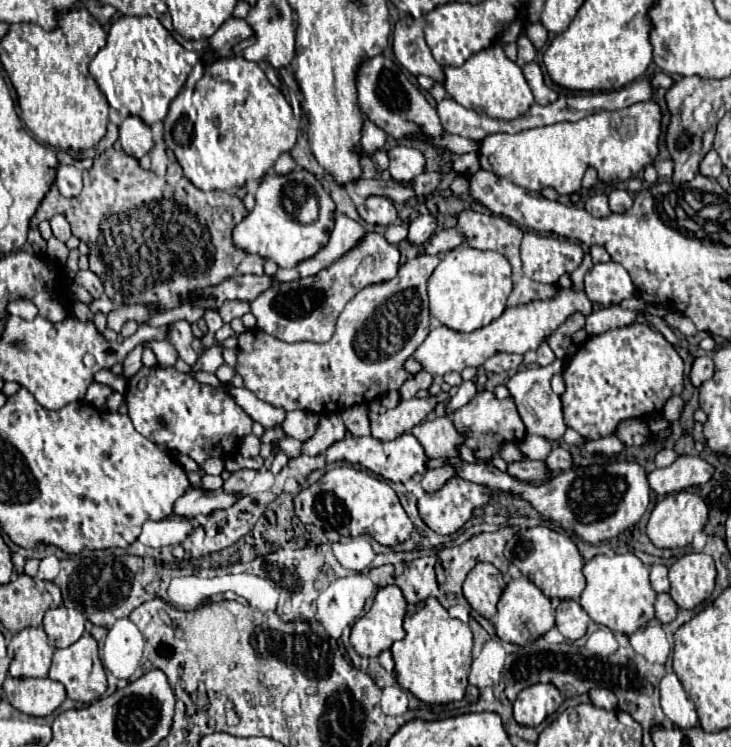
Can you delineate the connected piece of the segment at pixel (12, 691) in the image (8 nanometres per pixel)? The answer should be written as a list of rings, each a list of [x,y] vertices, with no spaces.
[[[12,678],[4,682],[8,702],[30,716],[50,716],[64,700],[66,690],[50,678]]]

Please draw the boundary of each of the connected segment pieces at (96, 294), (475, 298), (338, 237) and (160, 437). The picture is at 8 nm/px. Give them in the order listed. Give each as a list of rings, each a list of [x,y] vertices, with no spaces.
[[[80,270],[80,272],[76,274],[74,282],[80,284],[80,286],[84,286],[84,288],[92,294],[92,298],[100,298],[100,296],[102,296],[102,282],[98,280],[98,276],[96,276],[94,272],[90,272],[90,270]]]
[[[458,246],[444,254],[444,258],[428,280],[430,316],[456,332],[474,332],[482,326],[488,326],[504,312],[506,298],[510,296],[510,292],[510,262],[502,254],[492,250]]]
[[[338,214],[336,216],[336,226],[330,234],[328,244],[314,258],[308,258],[306,262],[300,262],[298,266],[294,266],[290,270],[280,268],[276,272],[274,280],[276,282],[292,282],[292,280],[298,280],[298,278],[304,278],[304,276],[314,276],[322,268],[326,268],[334,260],[338,260],[342,254],[352,250],[364,236],[366,236],[366,230],[360,222],[356,222],[356,220],[352,220],[344,214]]]
[[[142,366],[128,378],[124,402],[134,428],[166,448],[168,452],[186,454],[198,464],[206,458],[230,458],[238,452],[240,440],[252,432],[252,418],[220,388],[200,384],[192,376],[176,368],[146,368]]]

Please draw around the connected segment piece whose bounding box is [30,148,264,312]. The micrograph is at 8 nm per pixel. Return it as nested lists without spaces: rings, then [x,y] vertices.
[[[108,148],[94,160],[92,168],[84,170],[84,190],[80,196],[64,198],[56,186],[50,188],[34,218],[30,220],[32,228],[36,228],[42,220],[50,220],[54,214],[66,216],[72,226],[72,234],[90,246],[90,270],[96,272],[96,262],[100,262],[100,266],[108,270],[110,284],[114,288],[120,286],[124,304],[142,302],[154,306],[158,312],[164,312],[186,302],[192,292],[206,286],[218,286],[218,282],[224,282],[226,278],[242,276],[248,272],[264,274],[264,260],[258,254],[244,254],[232,244],[232,228],[246,216],[242,200],[220,190],[198,190],[182,174],[178,164],[170,164],[168,174],[158,178],[154,172],[142,170],[136,158],[122,150],[118,152]]]

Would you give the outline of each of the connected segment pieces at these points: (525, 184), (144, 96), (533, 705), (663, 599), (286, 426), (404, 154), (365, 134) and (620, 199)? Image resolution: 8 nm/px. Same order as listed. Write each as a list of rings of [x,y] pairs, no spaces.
[[[654,100],[638,102],[622,110],[604,110],[602,114],[586,116],[578,122],[558,122],[558,126],[540,126],[534,130],[522,130],[518,134],[490,134],[480,142],[478,156],[484,170],[492,170],[500,178],[510,178],[516,186],[532,192],[540,188],[554,188],[558,194],[572,194],[580,190],[580,182],[586,168],[596,168],[602,182],[622,182],[638,176],[658,156],[658,138],[662,134],[662,110]]]
[[[122,16],[108,30],[106,46],[92,58],[88,70],[110,108],[122,116],[132,114],[148,126],[164,120],[174,96],[182,90],[199,56],[182,48],[172,34],[152,16]]]
[[[534,684],[524,688],[513,704],[513,717],[520,725],[538,726],[554,714],[564,702],[562,694],[554,684]]]
[[[658,594],[656,598],[656,618],[662,622],[662,624],[668,624],[676,618],[676,612],[678,612],[678,606],[676,602],[670,598],[670,594]]]
[[[294,410],[286,414],[286,420],[282,424],[282,430],[292,436],[298,438],[300,442],[306,442],[308,438],[314,436],[314,430],[318,426],[318,416],[304,412],[304,410]]]
[[[398,144],[388,152],[388,156],[390,156],[388,172],[396,182],[408,184],[424,172],[424,156],[416,148]]]
[[[370,120],[364,122],[362,128],[362,148],[368,152],[368,156],[372,156],[376,150],[380,150],[386,142],[386,132],[380,130],[378,126],[374,126]]]
[[[612,190],[608,198],[612,212],[626,212],[632,206],[632,196],[626,190]]]

